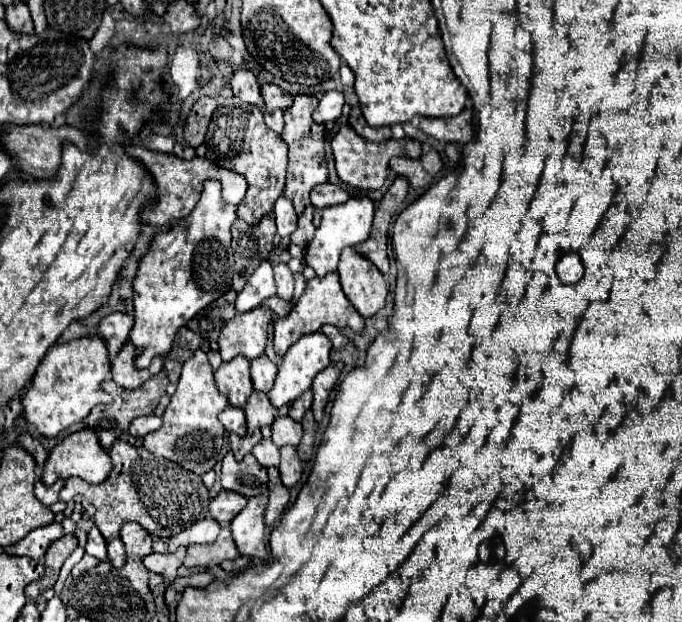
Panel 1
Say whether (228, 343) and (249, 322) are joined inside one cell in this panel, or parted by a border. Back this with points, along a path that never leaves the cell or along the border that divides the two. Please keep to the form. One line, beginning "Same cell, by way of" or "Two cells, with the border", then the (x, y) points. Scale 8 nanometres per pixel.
Same cell, by way of (237, 332)

